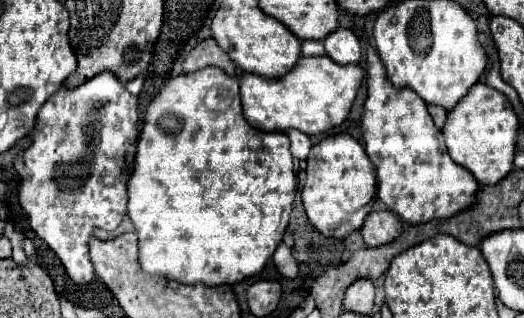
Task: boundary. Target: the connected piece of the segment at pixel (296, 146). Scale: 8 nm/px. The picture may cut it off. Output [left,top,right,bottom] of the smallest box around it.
[286,129,312,159]

